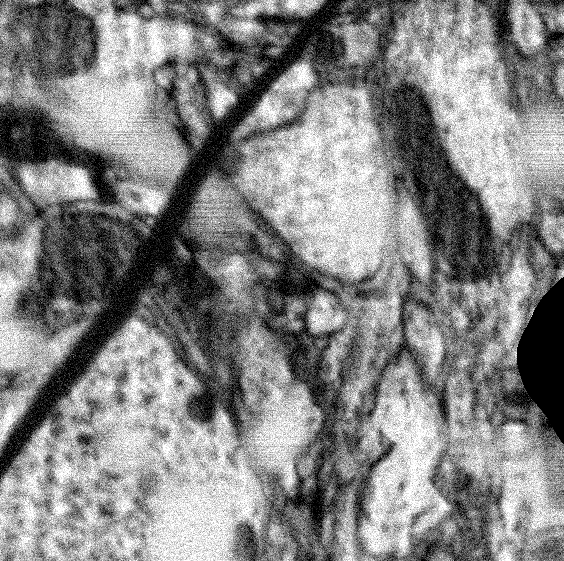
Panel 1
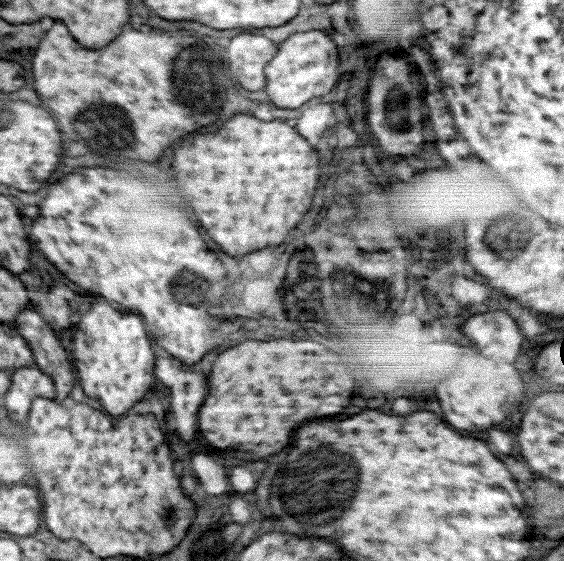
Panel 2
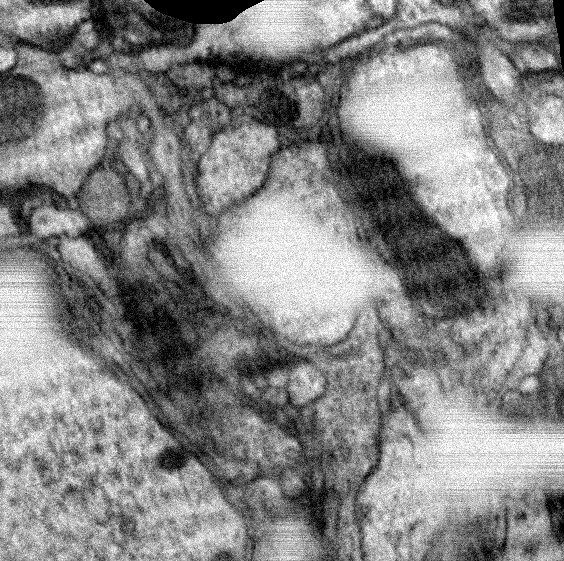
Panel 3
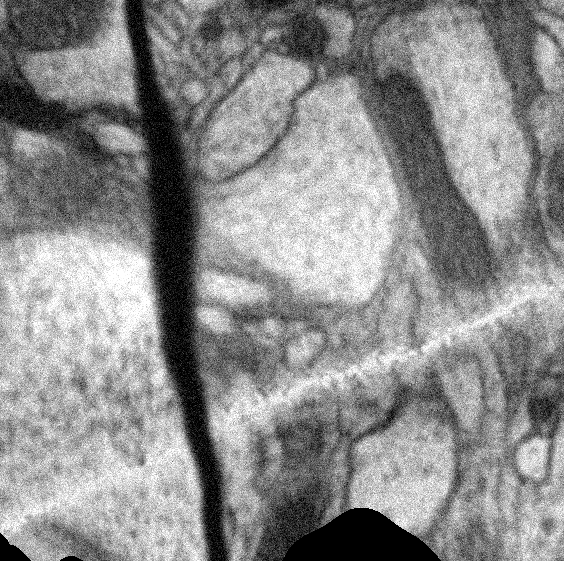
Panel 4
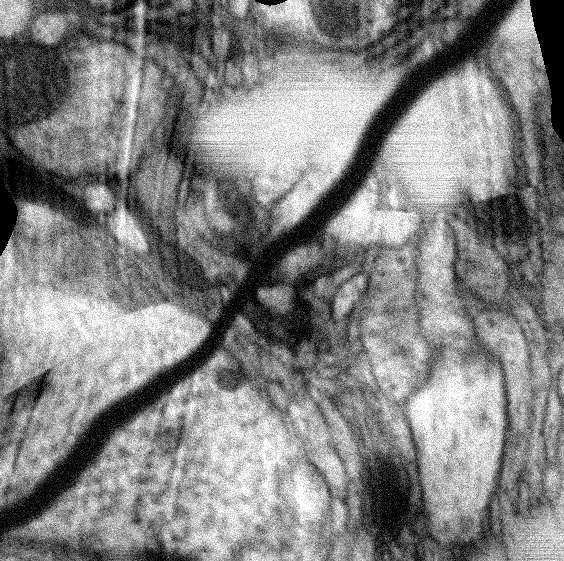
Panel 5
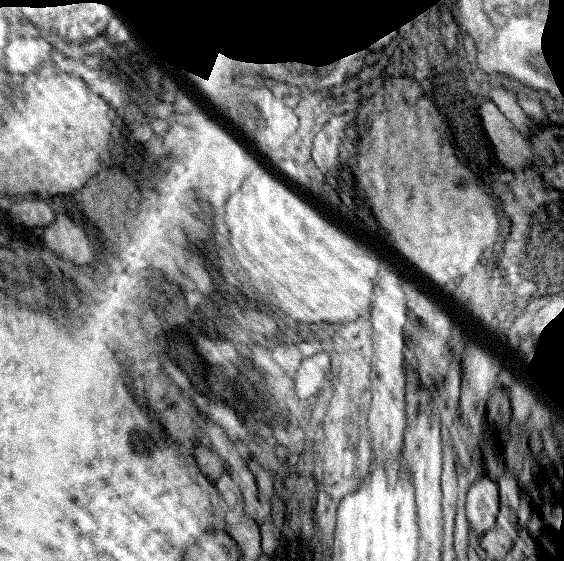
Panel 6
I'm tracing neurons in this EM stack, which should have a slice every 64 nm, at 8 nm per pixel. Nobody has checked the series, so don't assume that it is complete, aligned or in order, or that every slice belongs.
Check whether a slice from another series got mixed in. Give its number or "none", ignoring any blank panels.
2

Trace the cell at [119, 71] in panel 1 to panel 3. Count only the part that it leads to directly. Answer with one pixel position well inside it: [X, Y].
[41, 126]

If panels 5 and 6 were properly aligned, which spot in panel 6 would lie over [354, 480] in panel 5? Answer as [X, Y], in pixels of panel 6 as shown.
[267, 553]

